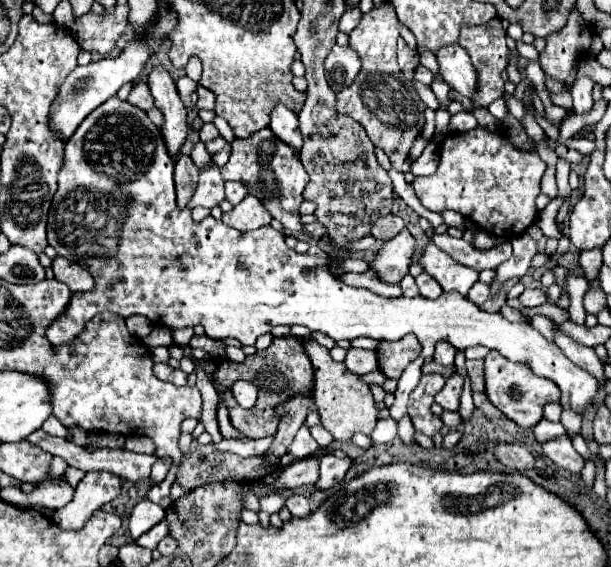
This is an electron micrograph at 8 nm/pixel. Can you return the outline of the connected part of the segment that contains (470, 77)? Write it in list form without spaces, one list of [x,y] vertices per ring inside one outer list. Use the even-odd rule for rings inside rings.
[[[457,44],[441,46],[437,50],[437,64],[439,64],[441,78],[453,90],[461,92],[467,98],[473,96],[473,88],[477,86],[477,72],[469,64],[469,56],[461,46]]]

